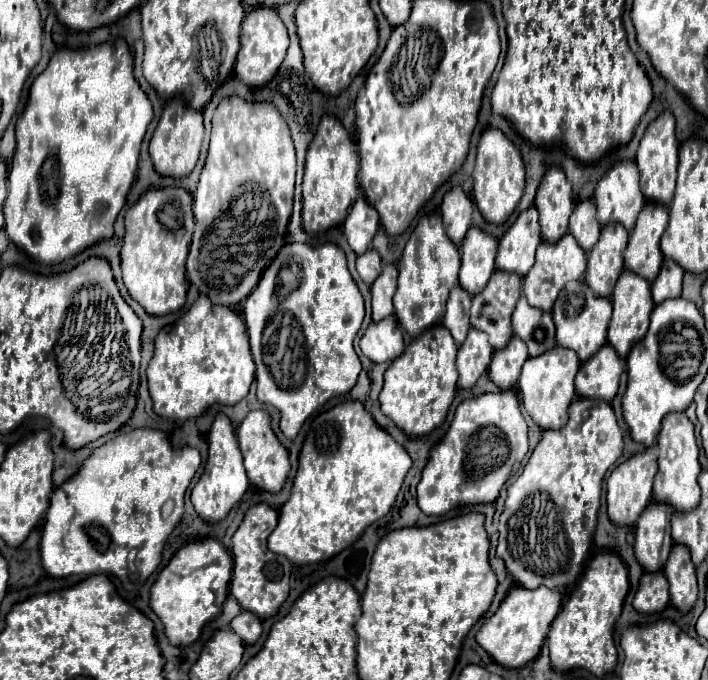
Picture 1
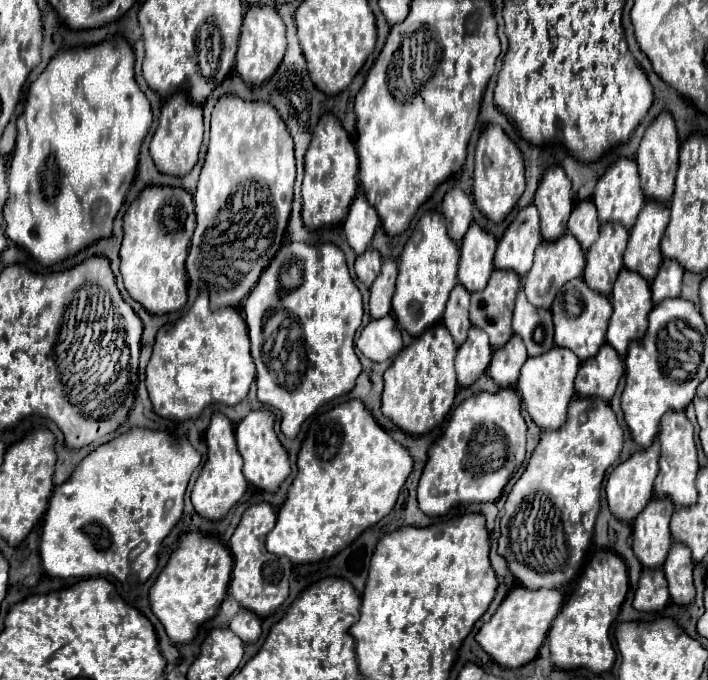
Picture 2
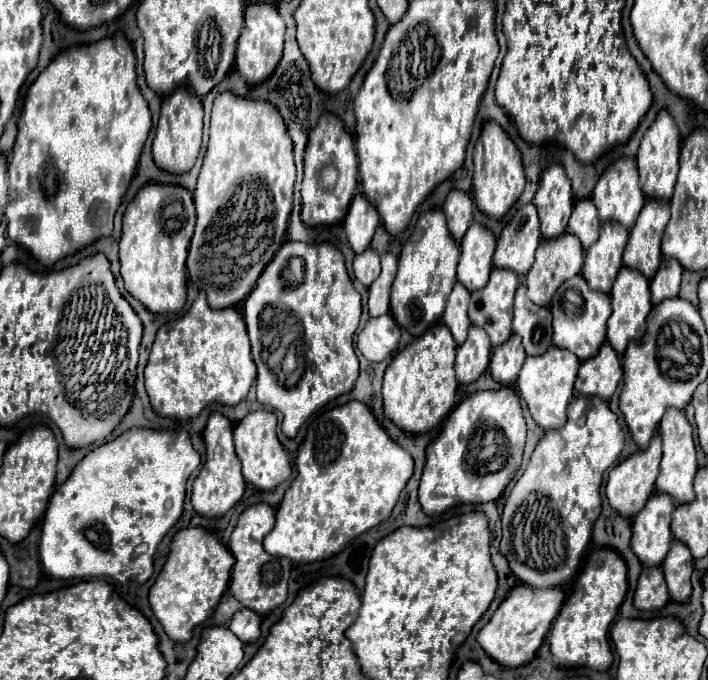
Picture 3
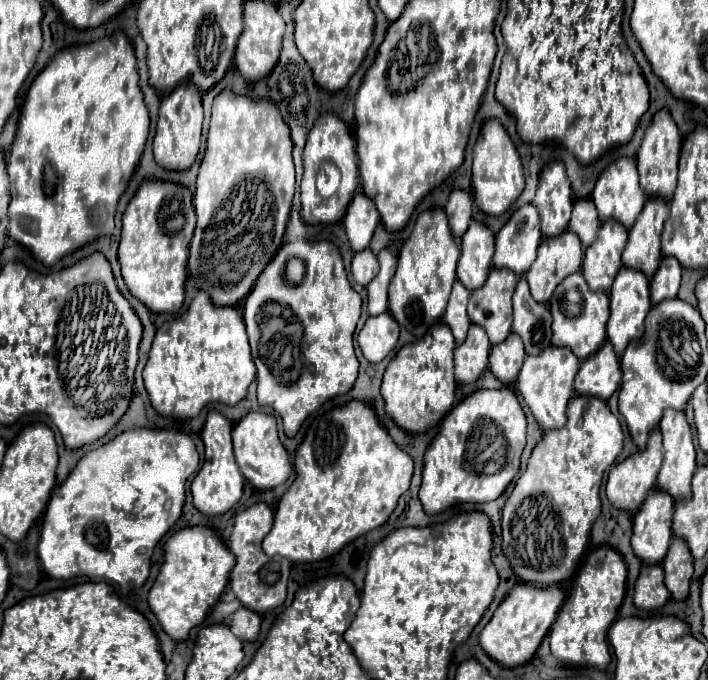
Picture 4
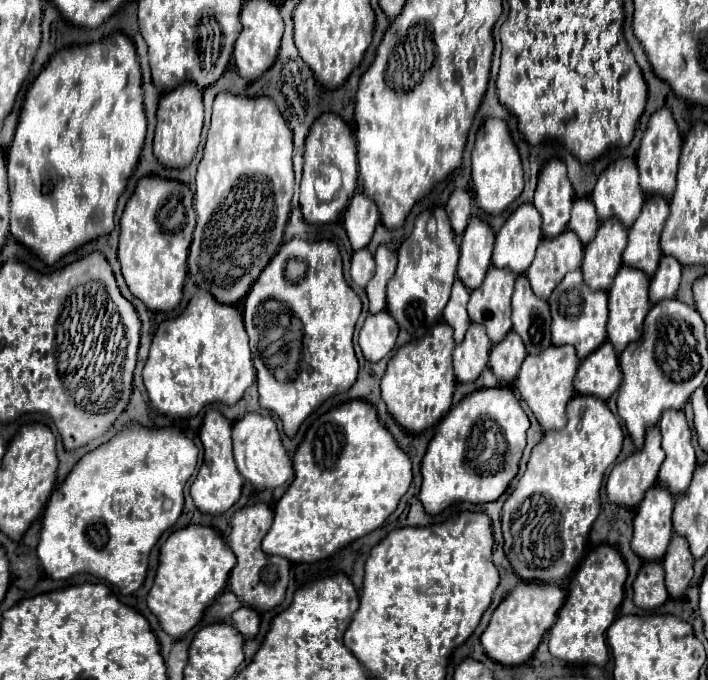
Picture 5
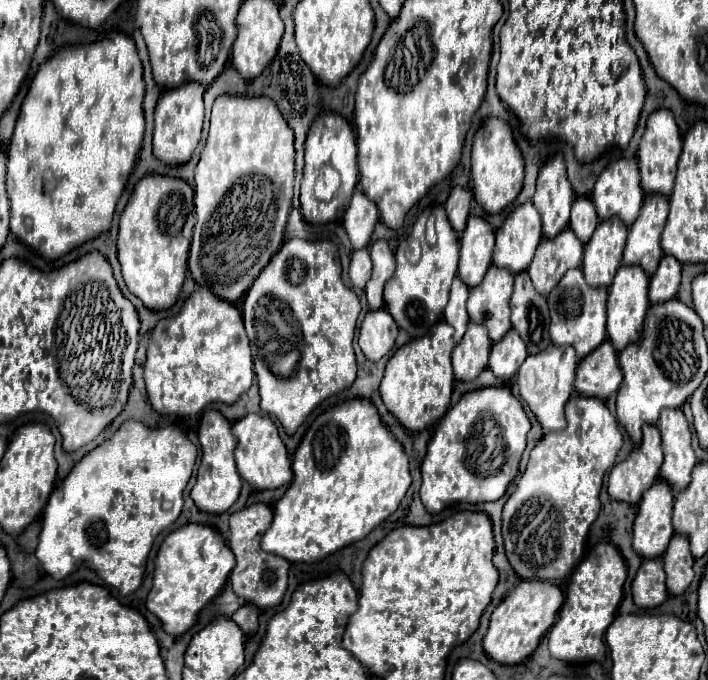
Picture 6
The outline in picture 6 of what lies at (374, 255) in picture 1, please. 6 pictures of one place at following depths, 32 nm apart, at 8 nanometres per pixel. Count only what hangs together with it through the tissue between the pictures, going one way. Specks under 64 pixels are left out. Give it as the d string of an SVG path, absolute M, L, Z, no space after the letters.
M366 248L364 250L356 250L352 254L348 276L350 276L350 282L356 288L364 288L366 282L370 280L370 276L372 276L372 260L370 260L370 254L368 254Z

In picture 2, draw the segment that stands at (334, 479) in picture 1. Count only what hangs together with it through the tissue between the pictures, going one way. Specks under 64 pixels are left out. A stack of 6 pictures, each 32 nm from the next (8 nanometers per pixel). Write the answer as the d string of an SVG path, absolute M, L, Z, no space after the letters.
M360 400L344 402L316 420L312 420L310 430L298 452L298 474L288 490L284 504L278 510L276 528L268 534L266 548L276 556L286 556L294 564L310 564L318 560L328 560L356 540L364 530L380 522L394 508L398 494L412 472L410 454L392 440L392 436L378 426L374 416L366 410Z

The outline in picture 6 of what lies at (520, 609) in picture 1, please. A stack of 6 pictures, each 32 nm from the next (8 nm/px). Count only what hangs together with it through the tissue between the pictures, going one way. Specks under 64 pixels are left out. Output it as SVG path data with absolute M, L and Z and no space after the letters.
M518 580L512 592L498 604L498 608L490 616L490 628L482 642L486 654L500 664L524 662L536 650L540 638L556 622L562 602L564 594L556 584L546 580Z

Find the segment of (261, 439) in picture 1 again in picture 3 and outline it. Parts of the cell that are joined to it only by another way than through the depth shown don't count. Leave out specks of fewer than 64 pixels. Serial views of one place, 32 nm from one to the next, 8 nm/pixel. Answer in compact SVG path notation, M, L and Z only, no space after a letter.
M266 410L250 412L242 422L238 422L234 428L234 446L236 446L236 456L242 464L244 478L260 490L274 490L292 474L290 456L276 436L276 416L272 412Z

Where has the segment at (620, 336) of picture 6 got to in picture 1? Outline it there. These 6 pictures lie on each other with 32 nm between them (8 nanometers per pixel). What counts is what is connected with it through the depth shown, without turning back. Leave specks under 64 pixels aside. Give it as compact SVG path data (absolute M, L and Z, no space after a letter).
M624 270L612 292L612 306L614 306L614 314L608 326L608 342L616 348L620 358L626 358L632 344L644 338L650 324L650 312L654 308L654 302L652 302L648 280L644 280L642 276L636 276L636 272Z

